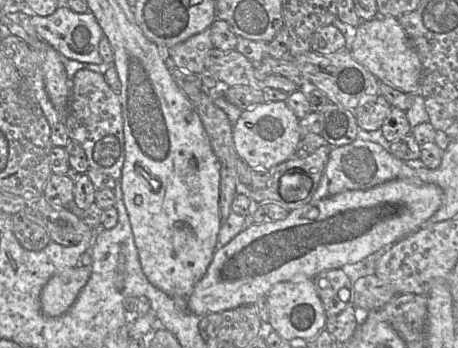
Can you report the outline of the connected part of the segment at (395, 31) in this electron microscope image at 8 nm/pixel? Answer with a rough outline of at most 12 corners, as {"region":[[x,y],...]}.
{"region":[[395,17],[361,21],[352,57],[379,81],[420,94],[421,62]]}

